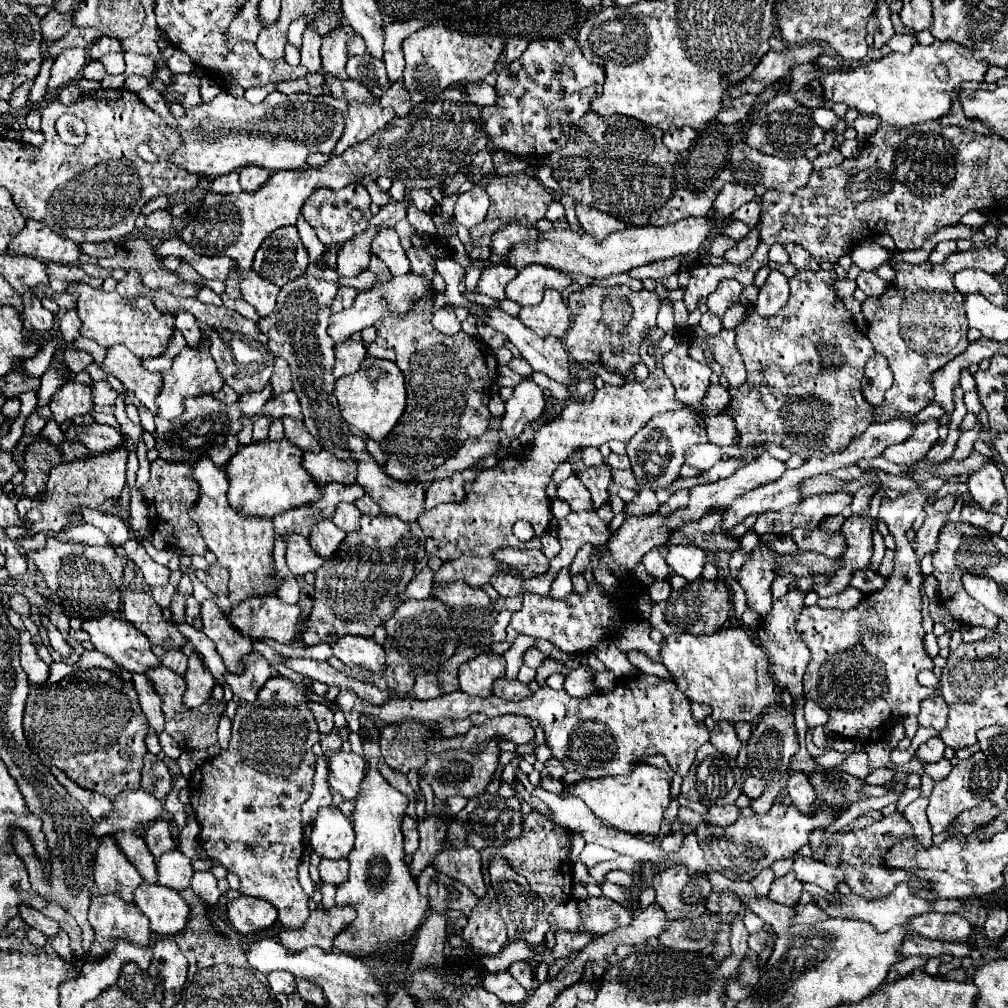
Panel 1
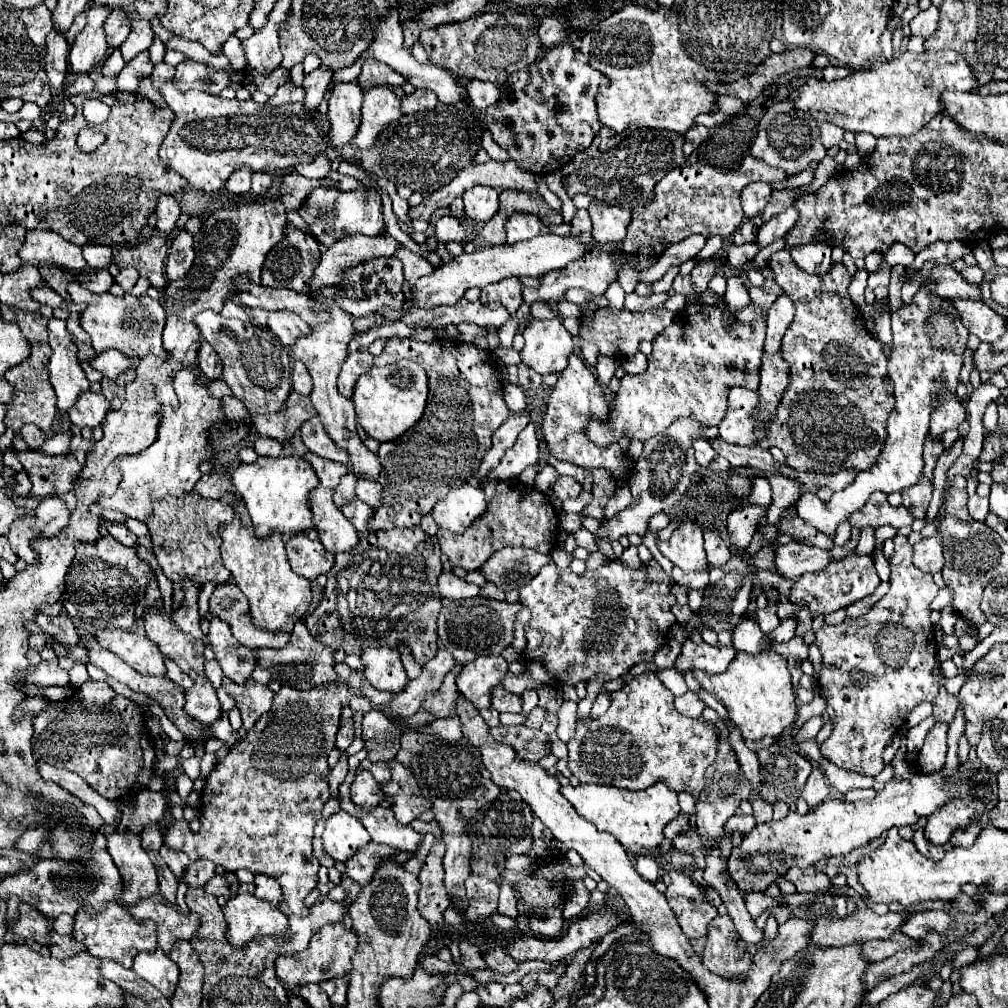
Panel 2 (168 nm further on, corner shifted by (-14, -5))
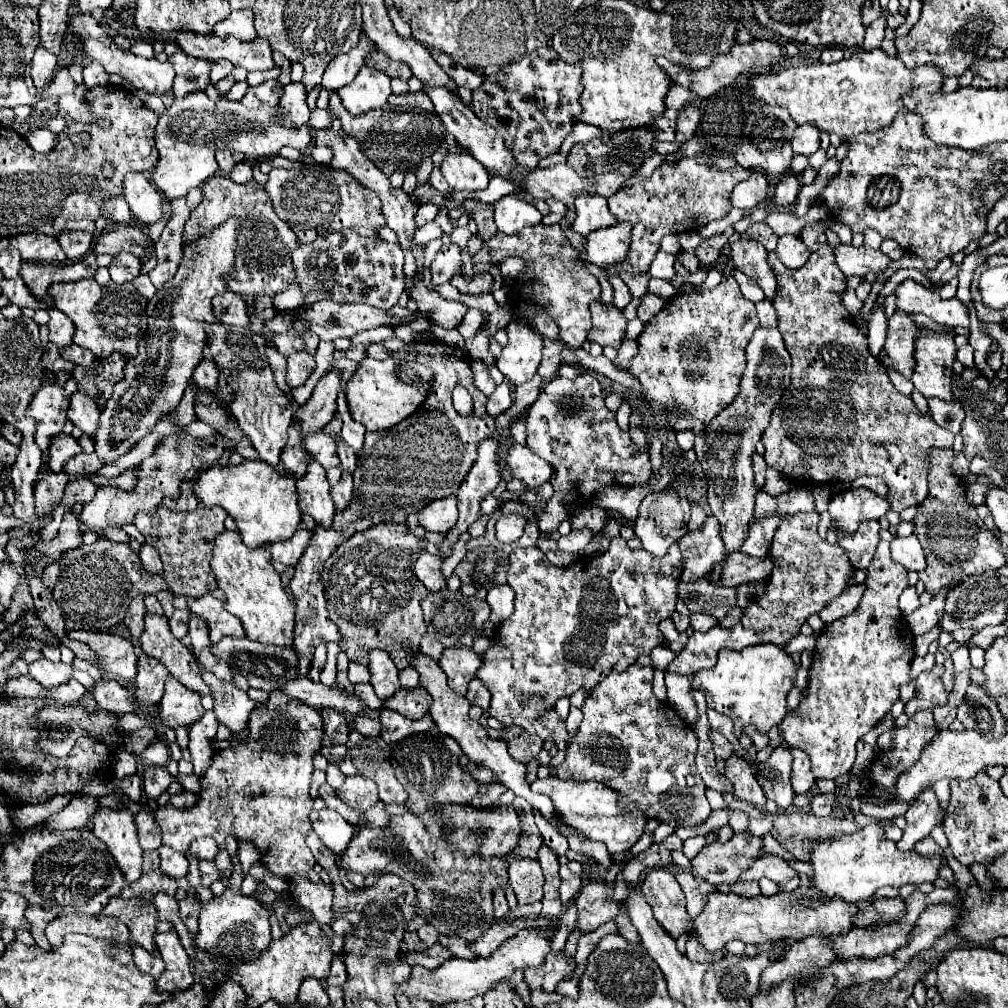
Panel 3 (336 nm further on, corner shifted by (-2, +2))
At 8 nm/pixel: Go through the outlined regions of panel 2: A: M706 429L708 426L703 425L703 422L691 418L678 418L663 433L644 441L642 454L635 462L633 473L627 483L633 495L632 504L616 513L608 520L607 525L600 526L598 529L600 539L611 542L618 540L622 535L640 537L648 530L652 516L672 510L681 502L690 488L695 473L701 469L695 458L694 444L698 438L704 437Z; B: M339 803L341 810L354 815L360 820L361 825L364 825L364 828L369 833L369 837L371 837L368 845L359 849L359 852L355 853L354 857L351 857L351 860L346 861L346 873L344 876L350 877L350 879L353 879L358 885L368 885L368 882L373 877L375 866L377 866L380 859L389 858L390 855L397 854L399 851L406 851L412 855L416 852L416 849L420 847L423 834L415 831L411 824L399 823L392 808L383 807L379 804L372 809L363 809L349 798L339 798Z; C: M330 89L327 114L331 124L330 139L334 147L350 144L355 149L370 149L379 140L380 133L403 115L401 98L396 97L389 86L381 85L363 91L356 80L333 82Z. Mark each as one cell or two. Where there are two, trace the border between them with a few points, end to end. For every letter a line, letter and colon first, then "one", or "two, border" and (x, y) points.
A: one
B: two, border (371, 841), (391, 845), (398, 851)
C: two, border (364, 91), (360, 105), (360, 122), (349, 141), (350, 143)

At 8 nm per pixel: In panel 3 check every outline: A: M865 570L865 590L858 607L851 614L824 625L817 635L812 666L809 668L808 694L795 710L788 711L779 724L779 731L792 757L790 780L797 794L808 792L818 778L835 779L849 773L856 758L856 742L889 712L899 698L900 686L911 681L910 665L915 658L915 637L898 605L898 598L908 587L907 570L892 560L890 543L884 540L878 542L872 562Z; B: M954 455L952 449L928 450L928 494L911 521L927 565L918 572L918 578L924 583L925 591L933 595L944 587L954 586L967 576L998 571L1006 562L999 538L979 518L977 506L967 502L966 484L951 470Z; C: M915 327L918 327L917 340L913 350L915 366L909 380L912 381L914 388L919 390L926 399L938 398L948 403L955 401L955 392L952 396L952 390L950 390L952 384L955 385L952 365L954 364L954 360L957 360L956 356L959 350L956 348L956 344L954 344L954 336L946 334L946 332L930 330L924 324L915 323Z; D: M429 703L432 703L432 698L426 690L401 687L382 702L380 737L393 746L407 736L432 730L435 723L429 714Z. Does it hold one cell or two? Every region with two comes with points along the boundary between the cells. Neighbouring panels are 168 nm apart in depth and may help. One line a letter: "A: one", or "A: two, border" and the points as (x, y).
A: two, border (789, 747), (793, 746), (805, 752), (810, 760), (810, 769), (816, 778)
B: one
C: one
D: two, border (381, 709), (393, 709), (409, 718), (419, 718), (426, 713), (428, 714)

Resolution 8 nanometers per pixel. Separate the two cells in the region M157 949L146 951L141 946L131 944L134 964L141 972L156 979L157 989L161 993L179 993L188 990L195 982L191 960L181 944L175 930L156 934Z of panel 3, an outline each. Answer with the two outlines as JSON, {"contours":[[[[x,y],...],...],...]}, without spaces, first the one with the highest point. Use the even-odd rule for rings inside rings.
{"contours":[[[[175,930],[156,934],[154,937],[156,951],[161,954],[164,972],[156,979],[157,989],[161,993],[179,993],[188,990],[195,982],[191,960],[181,944]]],[[[131,944],[131,953],[134,964],[141,972],[150,974],[154,979],[158,979],[164,972],[164,962],[158,951],[146,951],[141,946]]]]}

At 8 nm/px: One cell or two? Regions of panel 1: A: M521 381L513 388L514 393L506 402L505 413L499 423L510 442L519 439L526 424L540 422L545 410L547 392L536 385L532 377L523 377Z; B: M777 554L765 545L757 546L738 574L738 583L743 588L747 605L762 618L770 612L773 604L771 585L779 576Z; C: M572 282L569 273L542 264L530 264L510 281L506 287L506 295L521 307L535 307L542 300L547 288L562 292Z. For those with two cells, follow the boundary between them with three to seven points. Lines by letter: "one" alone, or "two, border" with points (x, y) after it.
A: one
B: one
C: one

